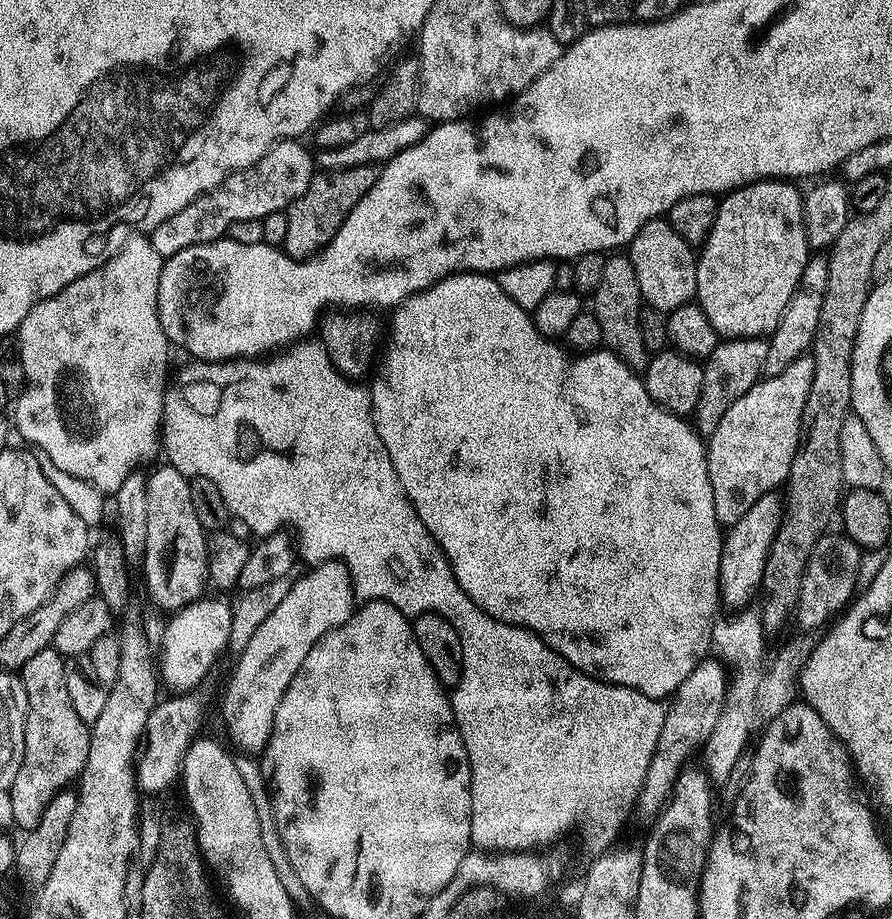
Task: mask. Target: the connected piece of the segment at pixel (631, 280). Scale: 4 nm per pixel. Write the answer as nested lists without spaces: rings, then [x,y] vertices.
[[[612,254],[605,262],[602,280],[598,284],[595,295],[590,300],[591,311],[596,313],[598,326],[602,326],[603,347],[623,362],[633,372],[640,374],[648,367],[650,351],[644,345],[644,336],[640,333],[640,287],[638,274],[634,274],[634,266],[627,255]]]

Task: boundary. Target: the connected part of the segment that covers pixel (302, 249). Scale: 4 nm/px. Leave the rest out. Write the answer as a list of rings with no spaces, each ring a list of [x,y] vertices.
[[[375,164],[327,171],[317,171],[312,177],[310,186],[306,186],[304,193],[286,210],[288,227],[286,242],[282,248],[295,260],[308,260],[315,252],[317,255],[326,247],[346,222],[350,210],[354,210],[361,198],[370,190],[370,186],[374,186],[378,175]]]

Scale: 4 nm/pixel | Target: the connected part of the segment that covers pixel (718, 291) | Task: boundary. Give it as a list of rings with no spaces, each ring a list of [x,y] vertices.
[[[780,178],[757,180],[754,184],[746,184],[743,188],[735,188],[733,192],[727,193],[727,195],[717,203],[714,226],[710,230],[706,242],[698,252],[698,259],[696,261],[696,294],[694,297],[695,303],[700,305],[700,309],[706,314],[706,318],[710,318],[710,326],[714,326],[717,337],[767,337],[778,326],[778,322],[782,318],[782,314],[786,310],[790,298],[796,292],[797,288],[800,287],[800,279],[802,278],[802,274],[806,270],[806,266],[810,259],[810,249],[808,247],[806,228],[804,226],[804,198],[801,189],[796,189],[792,184],[795,183],[785,182]]]

